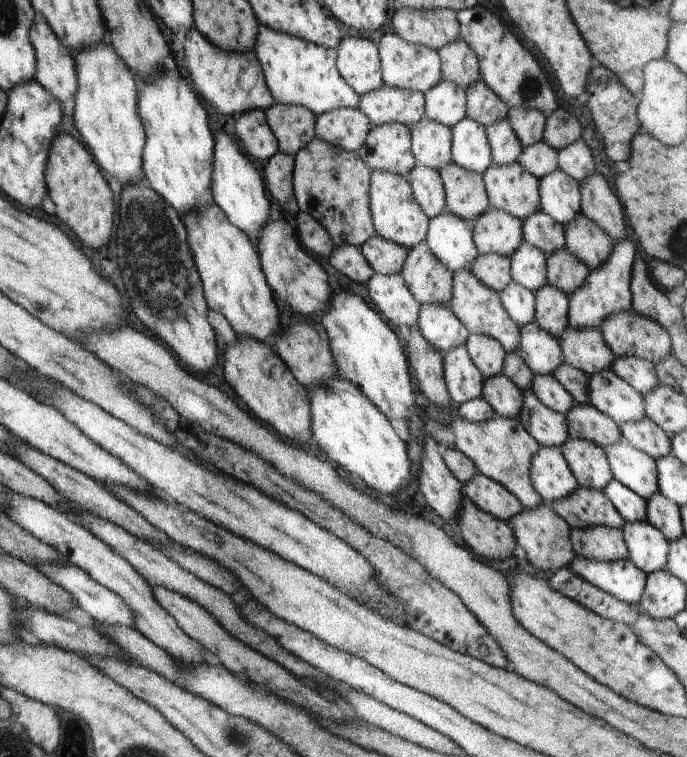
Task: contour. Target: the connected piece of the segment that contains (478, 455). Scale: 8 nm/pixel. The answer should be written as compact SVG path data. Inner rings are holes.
M495 412L488 420L470 422L459 415L452 420L449 427L454 434L453 446L475 464L478 473L504 486L525 509L534 508L541 503L540 495L532 488L529 475L532 457L541 446L518 418L506 418Z

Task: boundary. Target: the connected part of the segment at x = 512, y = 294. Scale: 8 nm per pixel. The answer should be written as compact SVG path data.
M511 280L498 293L506 312L520 328L535 320L534 292Z

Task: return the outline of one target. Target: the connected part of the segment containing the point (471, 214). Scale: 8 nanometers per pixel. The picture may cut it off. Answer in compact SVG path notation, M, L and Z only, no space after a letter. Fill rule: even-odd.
M453 160L439 170L447 209L467 222L474 222L488 207L489 198L481 174L458 166Z

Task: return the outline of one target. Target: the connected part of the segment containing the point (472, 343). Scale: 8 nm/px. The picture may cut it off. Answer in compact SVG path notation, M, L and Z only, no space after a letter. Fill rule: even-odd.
M471 334L465 342L467 351L484 378L502 373L507 353L495 338L483 334Z

